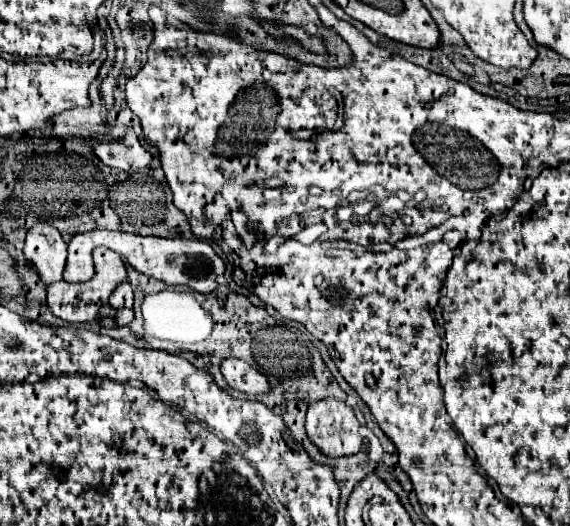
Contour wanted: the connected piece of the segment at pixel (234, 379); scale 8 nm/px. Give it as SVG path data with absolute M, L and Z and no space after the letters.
M234 358L222 360L220 372L222 372L226 384L236 392L242 392L246 396L270 394L270 384L266 382L266 376L260 370L256 370L254 366L250 366L248 362L234 360Z

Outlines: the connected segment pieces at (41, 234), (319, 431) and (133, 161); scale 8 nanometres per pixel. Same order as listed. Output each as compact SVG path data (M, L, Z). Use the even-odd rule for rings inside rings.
M48 222L32 226L26 234L26 244L22 252L26 260L38 270L46 286L62 280L66 268L68 244L62 240L60 232L54 226L50 226Z
M318 400L308 406L306 434L324 456L340 458L362 448L360 422L354 410L340 400Z
M126 134L122 140L104 140L94 148L96 156L110 168L136 172L152 164L152 154L140 144L136 134Z

